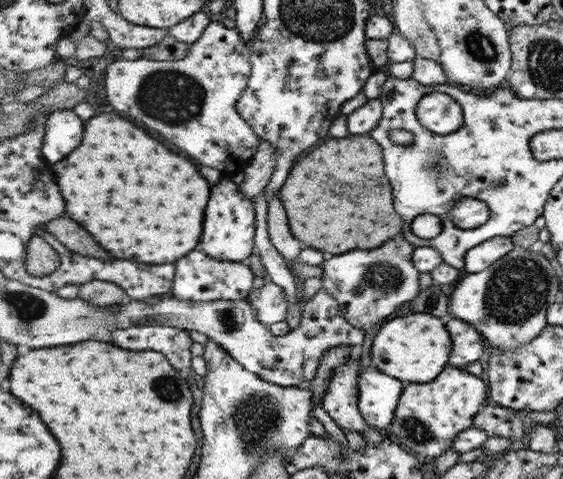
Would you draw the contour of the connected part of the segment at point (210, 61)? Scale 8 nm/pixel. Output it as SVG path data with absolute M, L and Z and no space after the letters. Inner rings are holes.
M209 22L201 39L192 45L185 59L162 61L141 57L113 62L106 74L107 102L117 113L135 117L147 127L165 135L169 141L179 143L179 149L187 151L195 159L203 159L203 165L218 169L223 176L243 173L261 145L254 128L237 111L237 103L251 75L250 51L250 46L240 38L236 28Z

